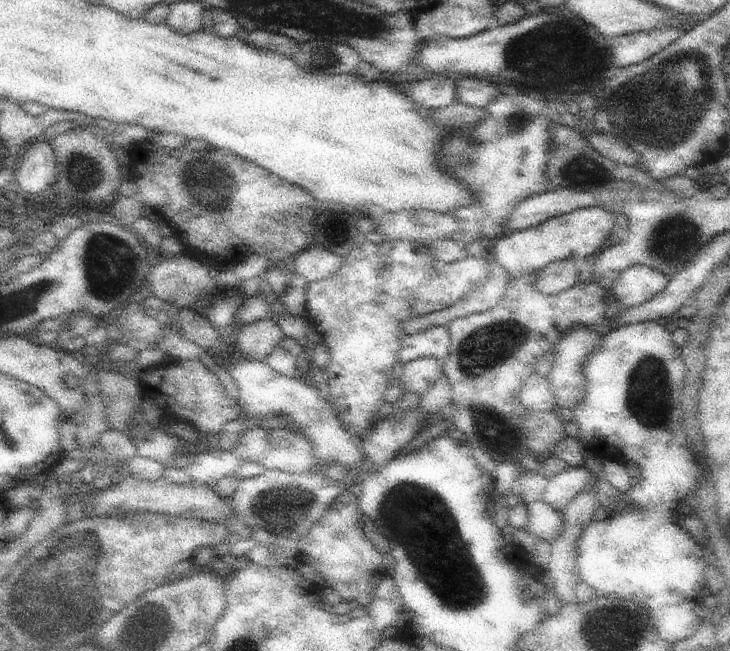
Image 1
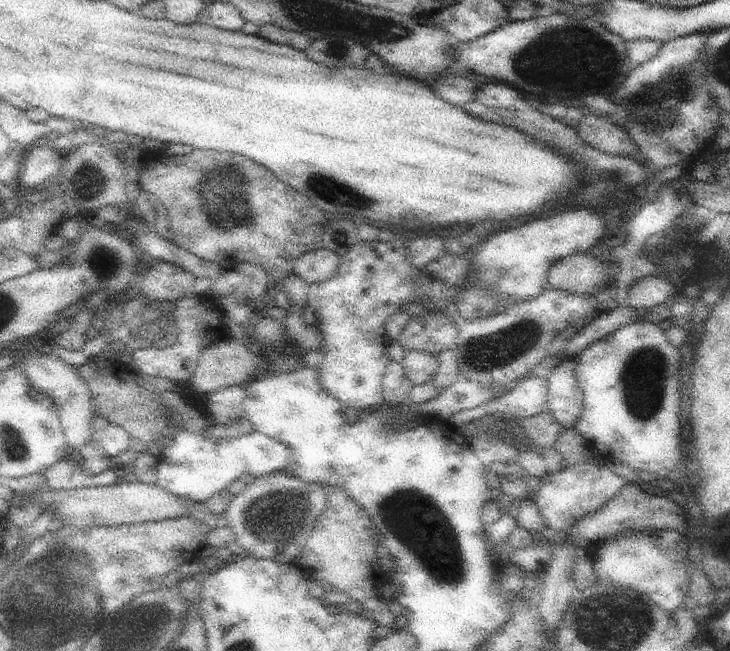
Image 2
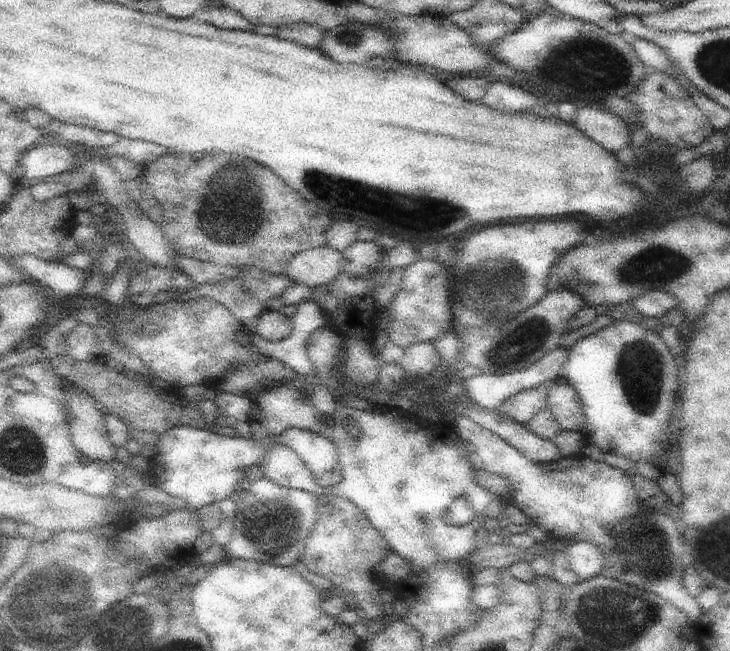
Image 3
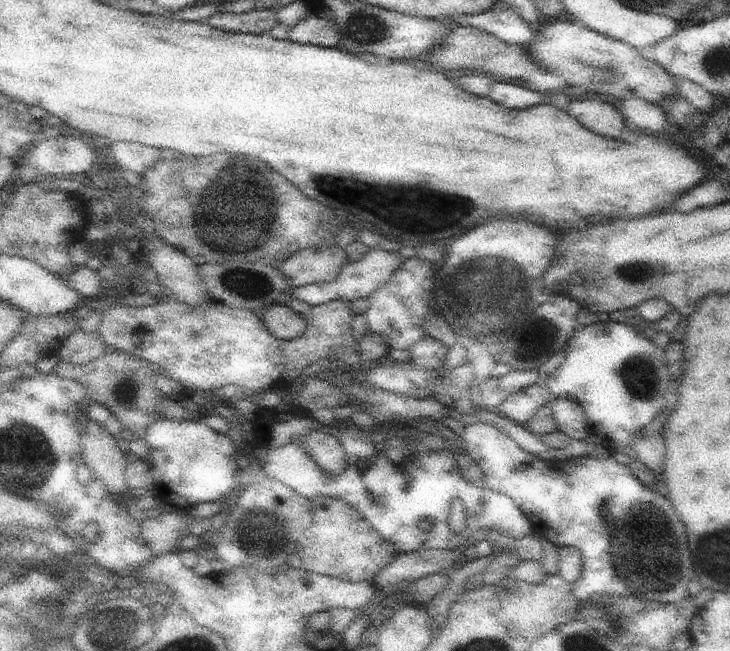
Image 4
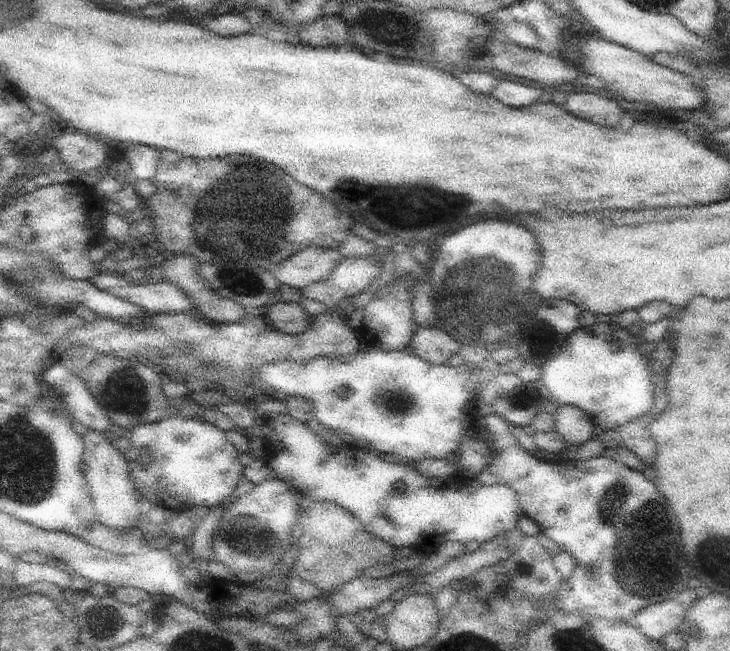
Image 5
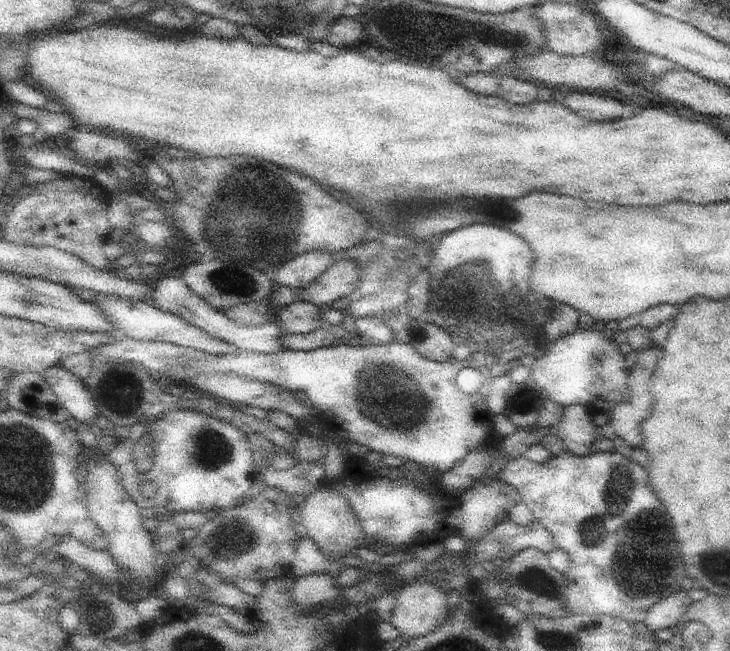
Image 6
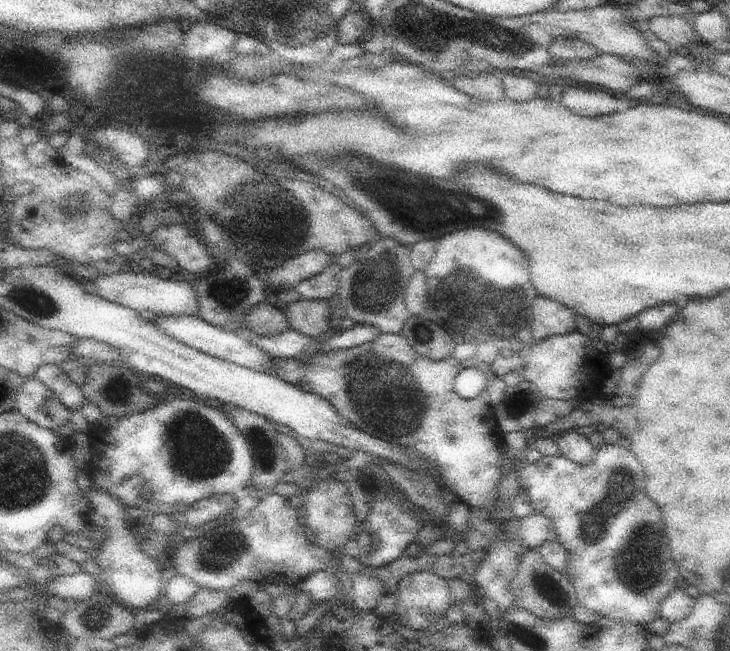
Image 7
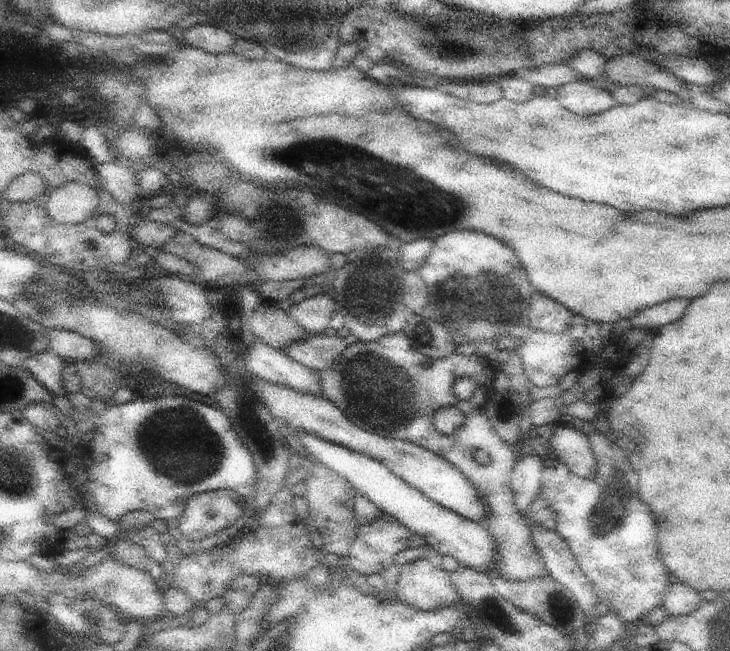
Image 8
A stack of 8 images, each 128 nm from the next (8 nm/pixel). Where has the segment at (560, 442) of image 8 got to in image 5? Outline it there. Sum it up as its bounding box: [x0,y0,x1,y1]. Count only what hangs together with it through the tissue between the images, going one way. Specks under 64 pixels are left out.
[555,404,597,446]

